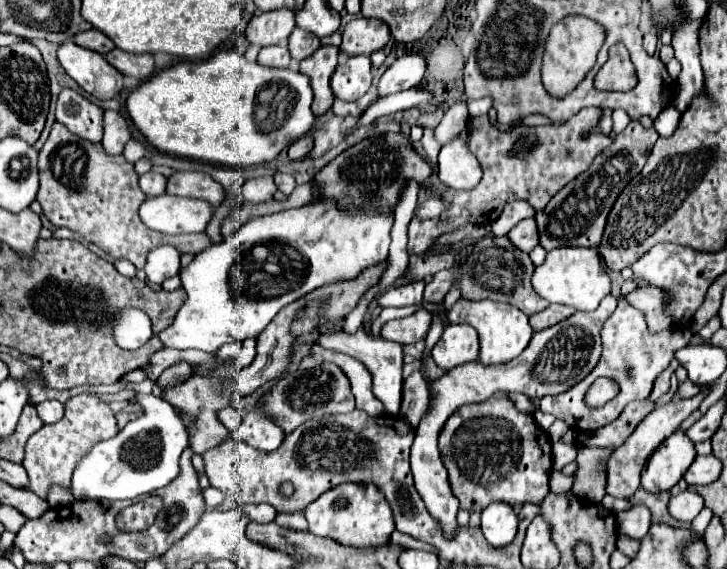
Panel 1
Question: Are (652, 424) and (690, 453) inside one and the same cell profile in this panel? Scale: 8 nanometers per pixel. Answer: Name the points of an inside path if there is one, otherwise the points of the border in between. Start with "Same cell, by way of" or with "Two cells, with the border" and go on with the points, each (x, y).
Two cells, with the border (640, 485), (640, 476), (649, 457), (669, 435), (680, 429)

